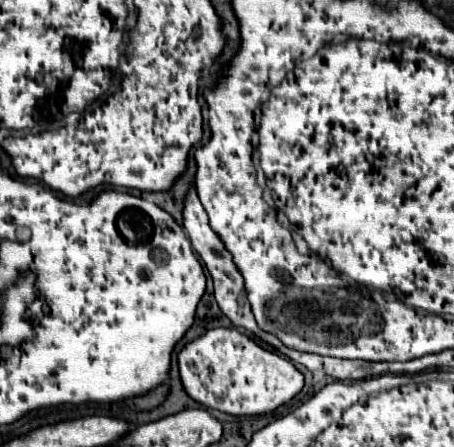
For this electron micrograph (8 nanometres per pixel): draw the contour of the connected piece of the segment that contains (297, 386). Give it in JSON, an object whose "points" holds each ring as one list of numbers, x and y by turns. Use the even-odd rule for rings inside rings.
{"points":[[214,328,178,354,180,378,186,392,202,406,232,416,256,416,292,400,304,386,304,376,288,358,264,350,236,328]]}

